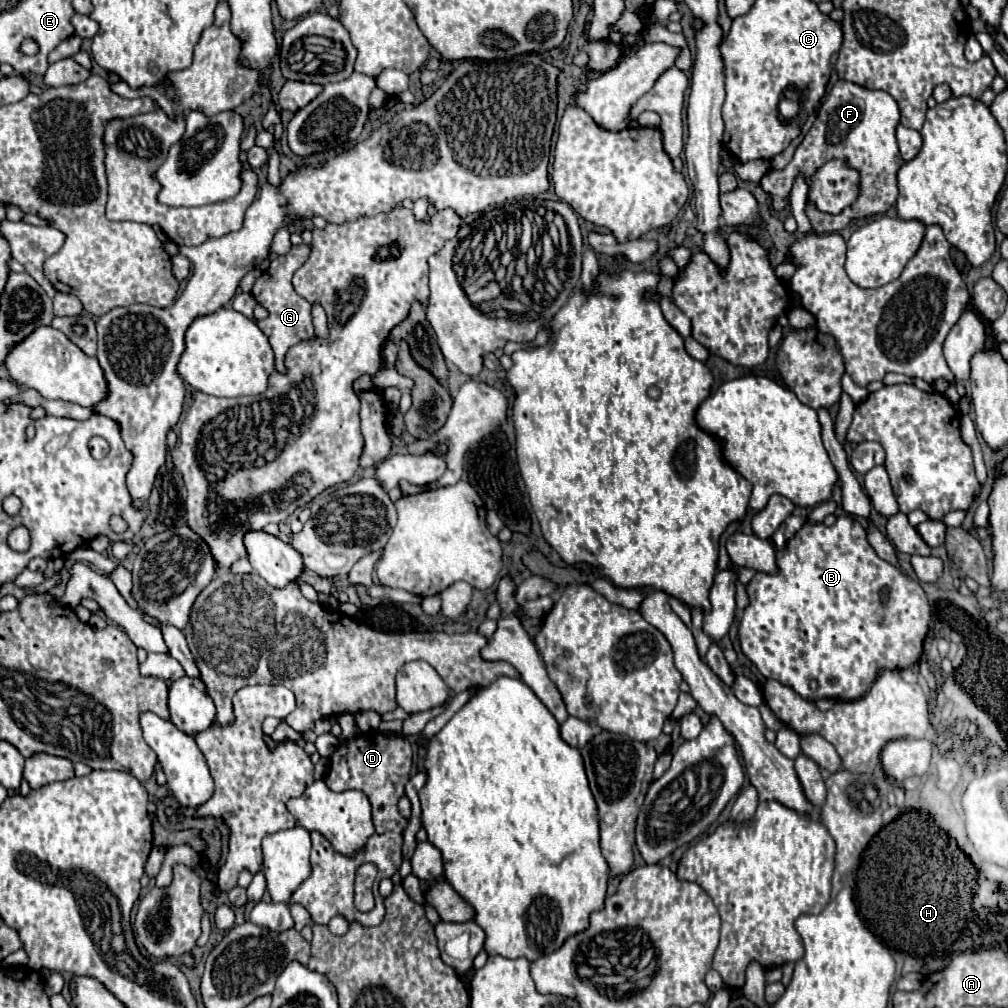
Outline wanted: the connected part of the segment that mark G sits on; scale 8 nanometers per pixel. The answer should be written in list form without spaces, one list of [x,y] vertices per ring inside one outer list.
[[[298,244],[298,246],[292,246],[288,254],[282,254],[278,258],[274,258],[268,266],[268,270],[254,282],[252,286],[252,296],[256,298],[258,304],[262,304],[266,310],[268,310],[268,316],[264,320],[258,320],[256,324],[260,326],[260,330],[268,336],[270,344],[272,344],[272,350],[274,350],[274,356],[276,356],[276,370],[278,372],[286,372],[286,366],[284,366],[284,356],[286,352],[300,344],[302,340],[314,340],[316,334],[314,334],[314,324],[312,324],[312,304],[304,298],[300,298],[294,288],[292,288],[292,274],[308,260],[308,254],[310,254],[310,246],[308,244]]]

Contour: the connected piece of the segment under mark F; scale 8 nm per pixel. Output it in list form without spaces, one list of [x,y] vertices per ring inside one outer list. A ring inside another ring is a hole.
[[[838,80],[826,100],[822,102],[816,122],[804,136],[804,140],[796,146],[792,162],[782,170],[770,170],[760,180],[760,186],[766,194],[772,196],[772,208],[782,212],[790,204],[790,192],[796,176],[804,176],[808,184],[812,184],[812,176],[830,160],[846,160],[846,164],[860,172],[860,194],[852,206],[842,210],[840,214],[828,214],[816,208],[812,200],[806,200],[806,216],[812,222],[812,230],[816,234],[832,234],[842,232],[856,218],[884,214],[898,198],[896,188],[896,172],[904,164],[898,144],[896,144],[896,126],[900,122],[900,110],[894,98],[882,90],[866,90],[858,84]]]

